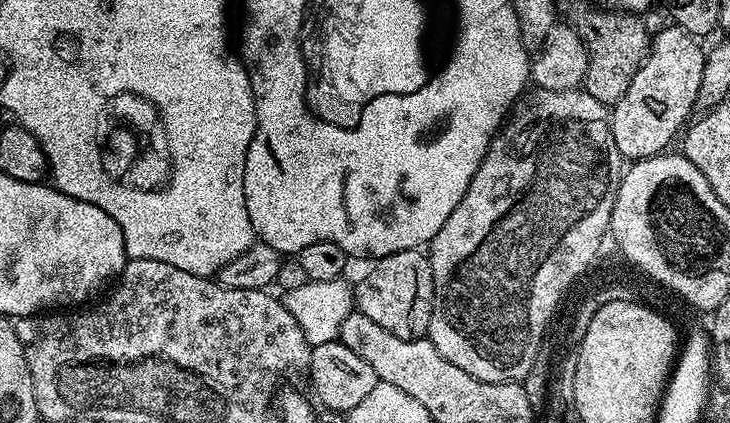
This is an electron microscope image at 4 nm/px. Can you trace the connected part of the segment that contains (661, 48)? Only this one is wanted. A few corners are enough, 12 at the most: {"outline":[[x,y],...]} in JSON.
{"outline":[[684,28],[655,33],[610,108],[625,161],[661,155],[689,123],[706,59]]}

